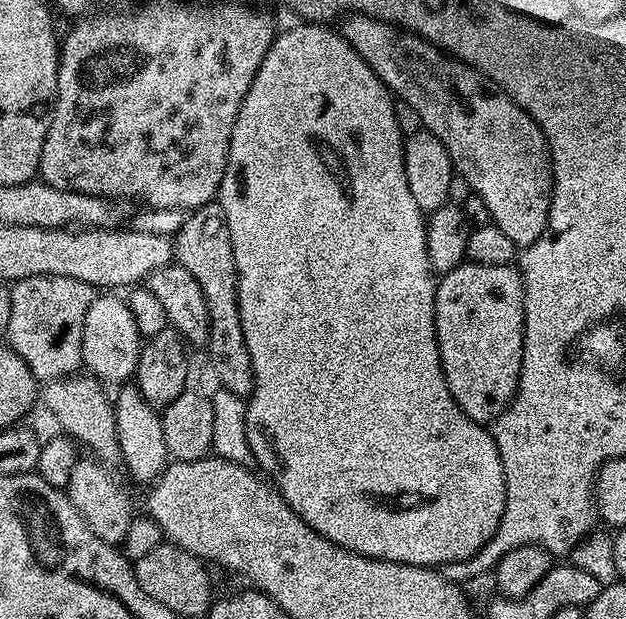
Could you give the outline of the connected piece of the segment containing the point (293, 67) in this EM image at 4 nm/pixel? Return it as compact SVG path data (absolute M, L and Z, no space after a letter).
M315 21L300 22L300 27L291 27L288 31L280 30L271 42L269 53L265 61L261 61L261 69L257 69L257 77L253 77L253 85L249 85L249 93L245 93L245 101L235 118L233 125L233 137L229 145L229 157L227 158L227 168L223 174L223 180L219 186L217 202L225 209L225 217L229 221L229 237L233 241L233 261L239 274L239 308L241 309L241 329L245 333L245 345L249 349L249 361L253 361L253 377L255 378L255 390L246 400L247 405L247 436L249 437L249 449L253 449L258 470L269 476L270 482L274 484L283 500L321 537L341 545L358 555L364 555L370 559L384 559L394 563L404 563L405 565L417 565L418 567L429 567L441 569L446 563L460 563L466 559L471 559L479 550L484 547L489 540L495 536L497 529L503 520L505 513L505 473L501 465L501 453L497 453L497 445L492 437L490 430L484 424L474 423L449 393L449 385L445 381L443 372L443 362L439 356L439 342L435 332L435 289L437 286L436 272L431 270L429 253L427 252L427 220L425 212L417 205L413 198L413 192L409 190L409 181L405 181L405 165L403 164L403 140L402 135L397 129L395 120L395 99L387 86L373 73L373 69L345 41L338 30L329 28L327 25L320 25Z

